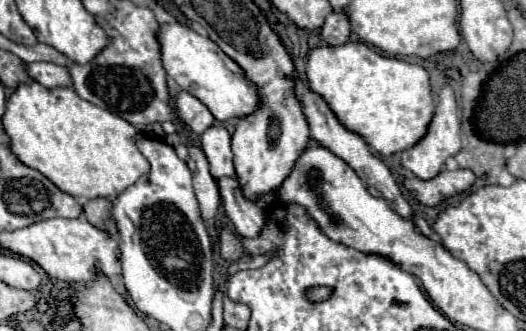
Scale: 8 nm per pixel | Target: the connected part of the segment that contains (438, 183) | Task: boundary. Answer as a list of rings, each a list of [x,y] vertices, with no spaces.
[[[442,170],[438,176],[430,180],[420,180],[412,174],[406,174],[404,186],[418,202],[426,206],[438,206],[446,198],[468,190],[474,184],[474,180],[476,176],[472,174],[472,170],[456,170],[456,172]]]

